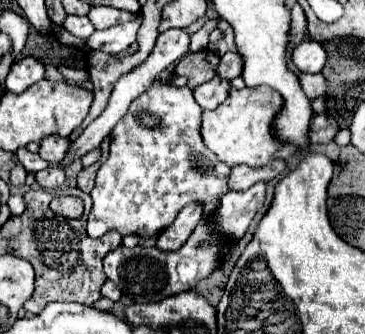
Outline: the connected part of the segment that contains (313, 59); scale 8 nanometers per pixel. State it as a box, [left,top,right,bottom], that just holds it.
[293,41,327,73]

